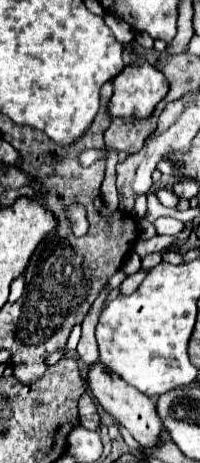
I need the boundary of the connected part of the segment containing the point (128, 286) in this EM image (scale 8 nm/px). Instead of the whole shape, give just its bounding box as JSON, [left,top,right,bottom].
[120,270,148,294]

